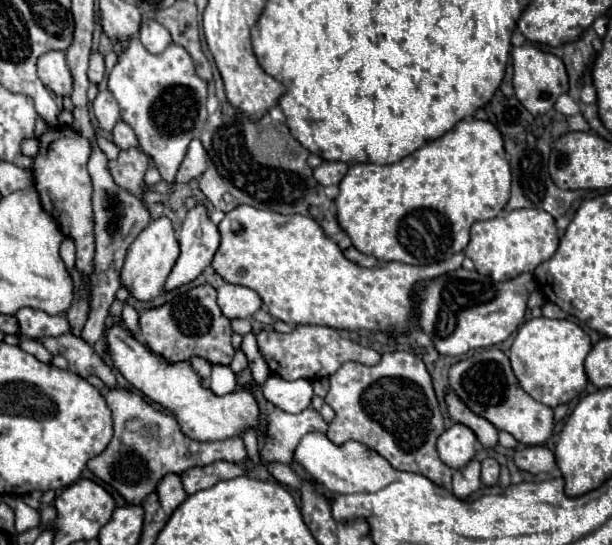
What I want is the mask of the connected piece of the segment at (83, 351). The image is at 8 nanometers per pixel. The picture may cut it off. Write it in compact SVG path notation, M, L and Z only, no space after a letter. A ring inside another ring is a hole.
M63 334L57 338L39 338L37 342L41 342L51 354L65 356L69 362L69 372L79 374L81 378L95 374L105 382L105 386L113 388L111 386L113 369L104 362L101 356L97 356L97 352L81 336Z

